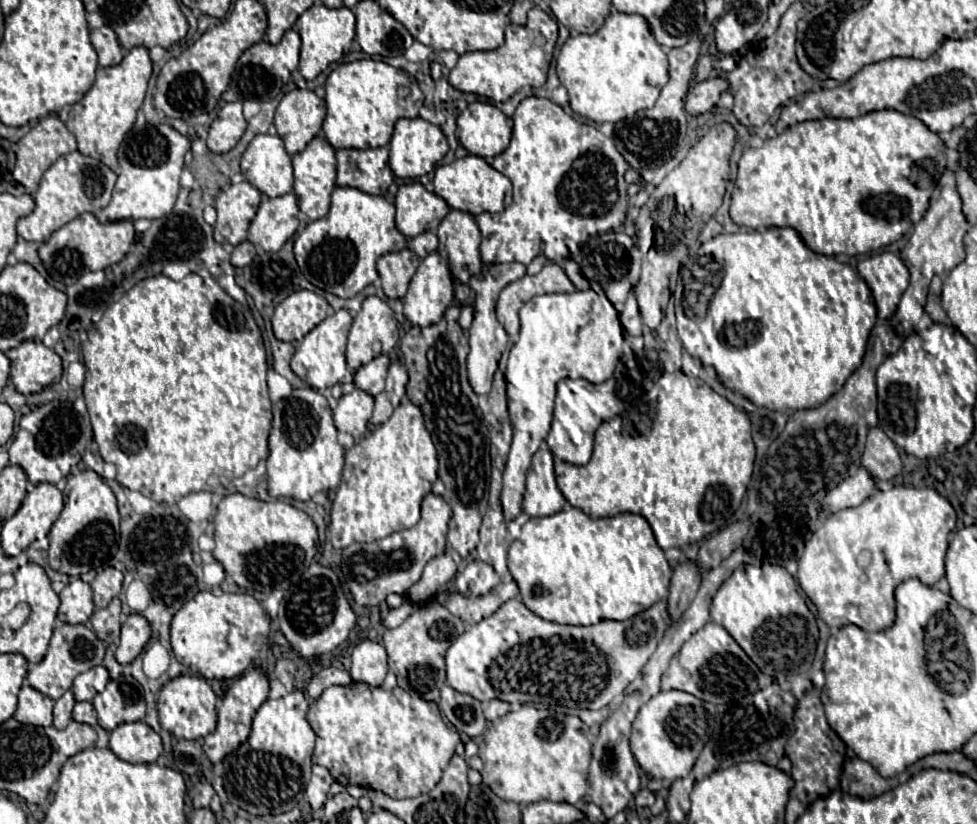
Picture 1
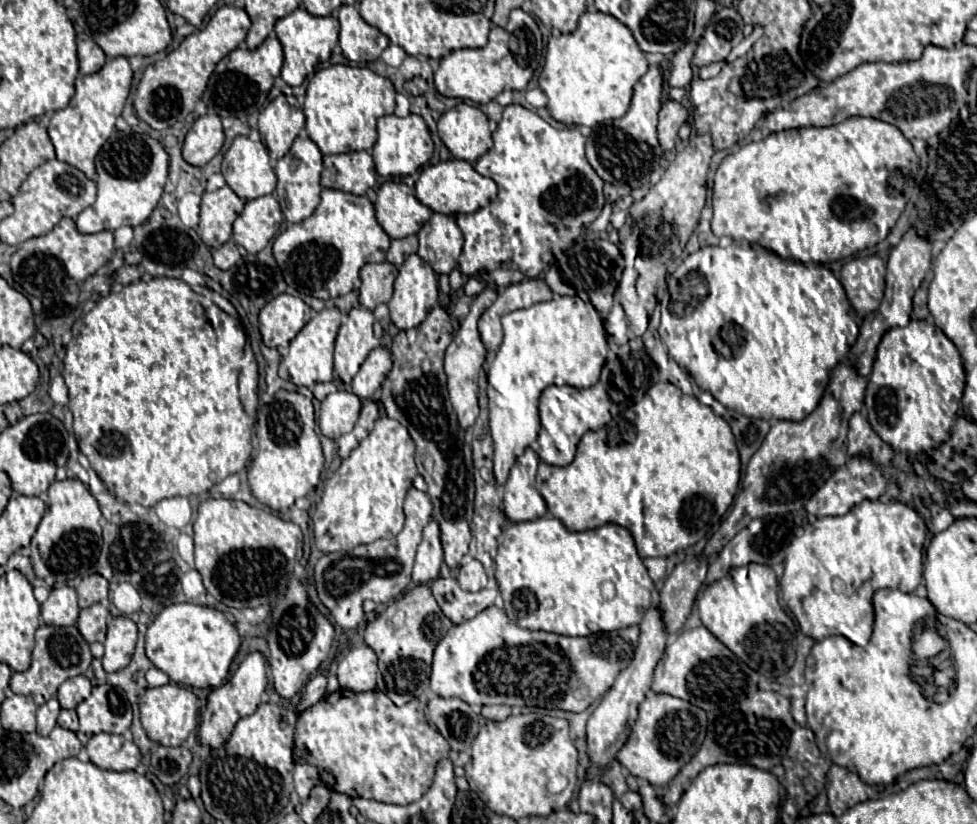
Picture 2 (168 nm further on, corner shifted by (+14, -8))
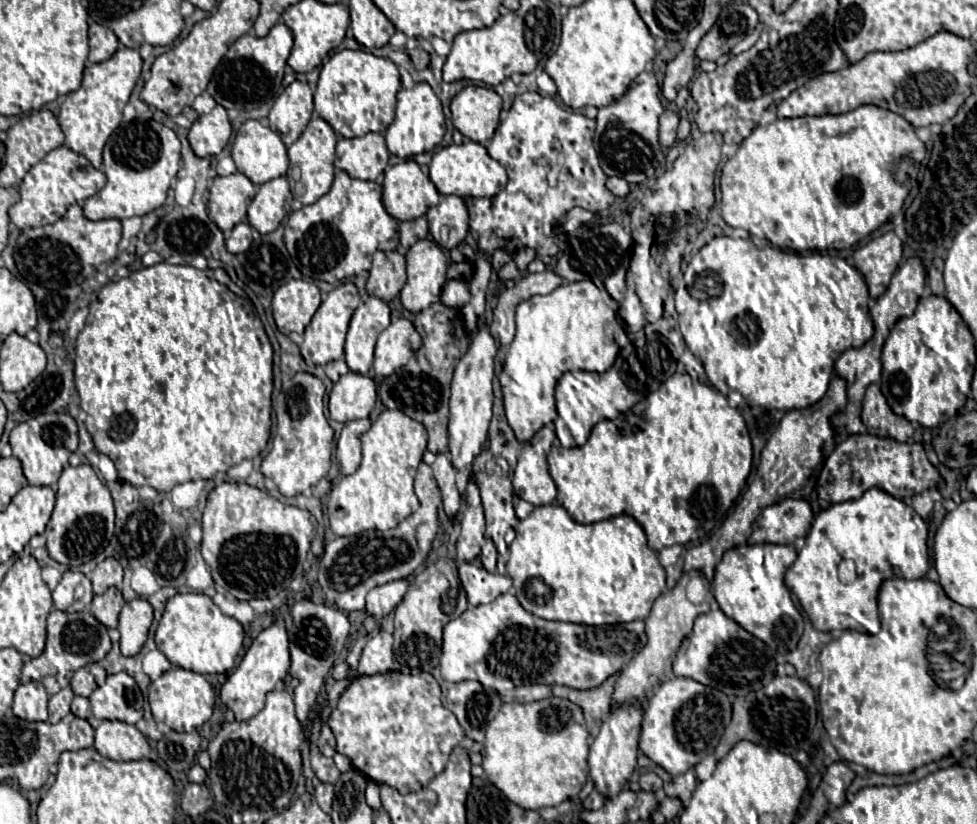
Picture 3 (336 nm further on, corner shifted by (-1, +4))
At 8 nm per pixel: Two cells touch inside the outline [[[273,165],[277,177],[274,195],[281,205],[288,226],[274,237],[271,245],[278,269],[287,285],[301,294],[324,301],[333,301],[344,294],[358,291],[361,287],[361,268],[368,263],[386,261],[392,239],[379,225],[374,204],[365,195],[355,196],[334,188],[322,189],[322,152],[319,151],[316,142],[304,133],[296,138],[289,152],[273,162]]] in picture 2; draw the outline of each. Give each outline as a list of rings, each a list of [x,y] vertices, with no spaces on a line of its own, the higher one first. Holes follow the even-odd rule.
[[[300,134],[283,158],[273,162],[277,177],[274,195],[281,205],[284,219],[288,224],[298,224],[309,218],[321,201],[322,152],[316,142],[306,134]]]
[[[324,188],[321,201],[309,218],[288,224],[272,241],[272,251],[287,285],[324,301],[358,291],[360,270],[368,263],[386,261],[391,239],[379,225],[374,204],[367,196]]]

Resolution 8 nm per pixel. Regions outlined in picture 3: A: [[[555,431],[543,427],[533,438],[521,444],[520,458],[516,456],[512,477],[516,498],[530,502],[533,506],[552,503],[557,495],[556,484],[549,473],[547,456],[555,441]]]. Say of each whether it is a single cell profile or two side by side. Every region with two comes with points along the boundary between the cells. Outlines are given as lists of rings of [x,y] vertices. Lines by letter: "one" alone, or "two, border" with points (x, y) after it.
A: one

